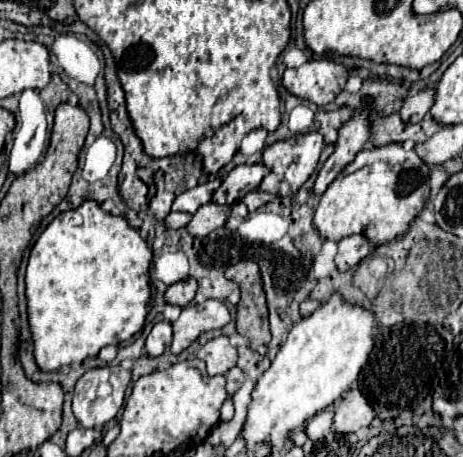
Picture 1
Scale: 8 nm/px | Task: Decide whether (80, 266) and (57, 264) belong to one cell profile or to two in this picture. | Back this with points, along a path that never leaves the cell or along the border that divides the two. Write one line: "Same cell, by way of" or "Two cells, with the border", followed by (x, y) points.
Same cell, by way of (64, 272)

